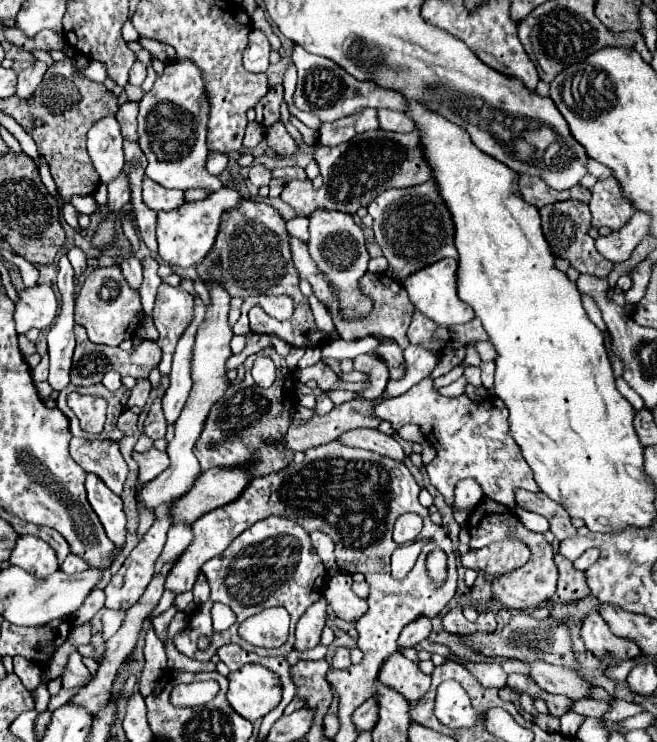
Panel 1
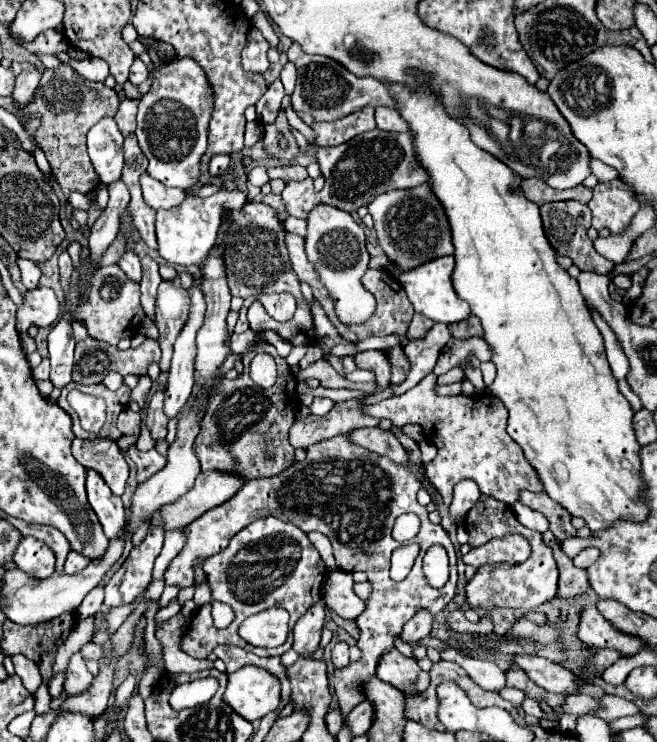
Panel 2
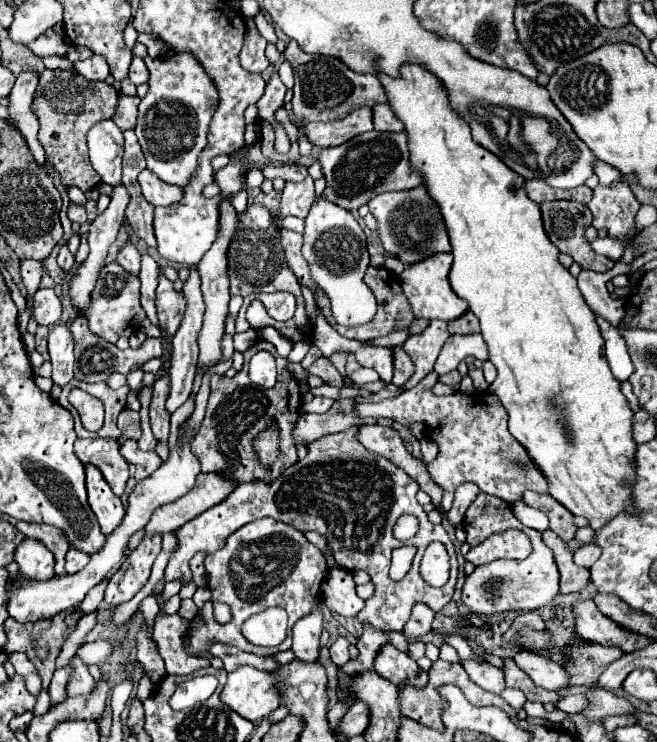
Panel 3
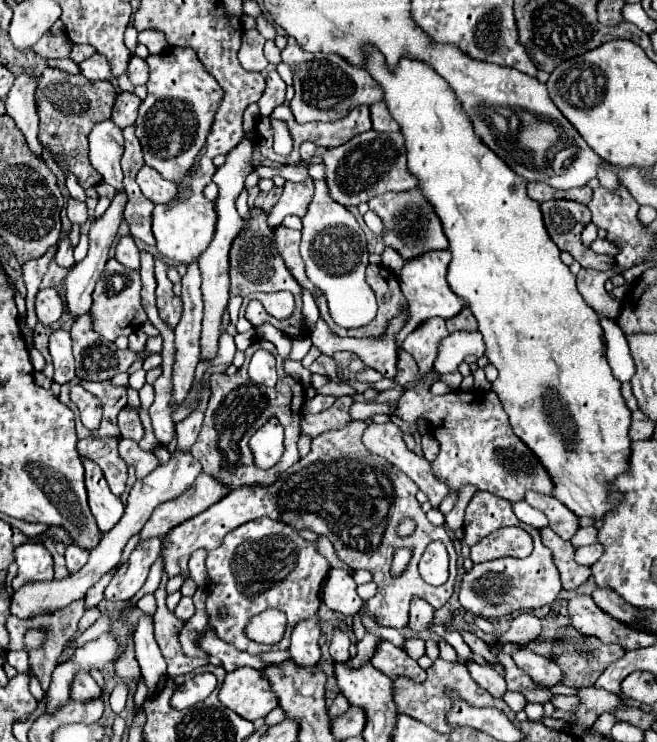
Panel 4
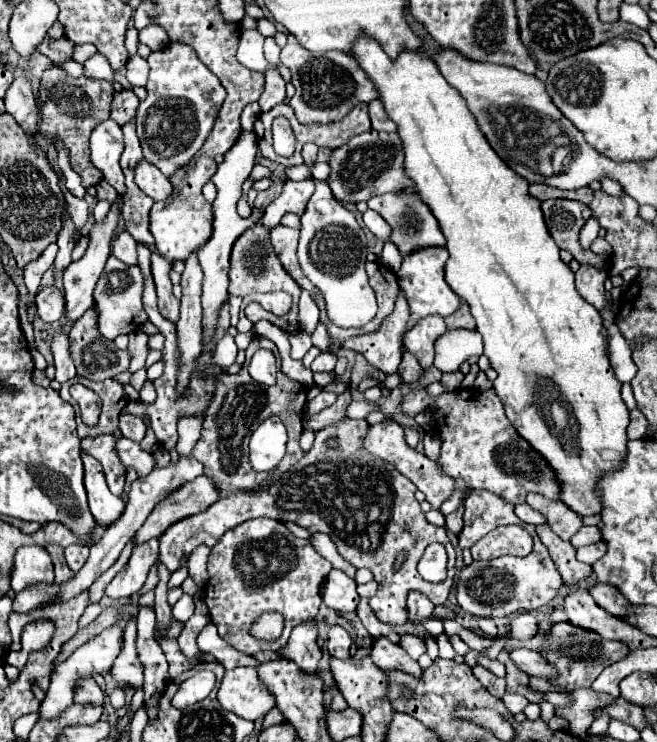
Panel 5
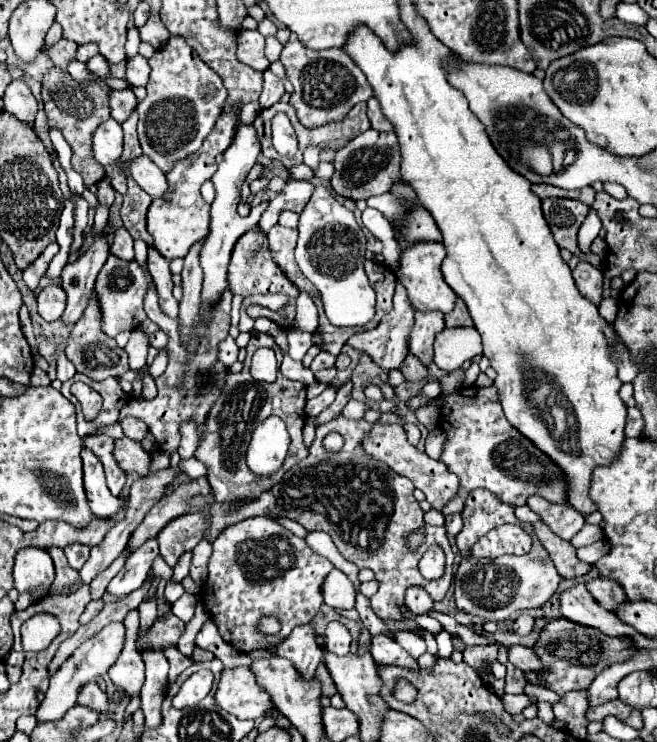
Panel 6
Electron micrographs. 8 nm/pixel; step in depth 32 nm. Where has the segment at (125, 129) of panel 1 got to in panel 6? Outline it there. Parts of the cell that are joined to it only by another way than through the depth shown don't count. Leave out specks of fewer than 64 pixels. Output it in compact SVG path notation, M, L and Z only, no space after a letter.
M112 90L112 92L110 92L112 118L114 118L116 122L120 122L120 124L128 120L128 116L130 116L130 112L136 108L136 104L138 104L138 98L134 96L132 90L120 90L120 92Z

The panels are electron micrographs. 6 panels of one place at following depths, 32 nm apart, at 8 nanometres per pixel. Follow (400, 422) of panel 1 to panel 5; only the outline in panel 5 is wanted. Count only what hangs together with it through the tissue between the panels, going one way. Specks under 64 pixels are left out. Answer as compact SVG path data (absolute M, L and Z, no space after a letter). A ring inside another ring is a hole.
M426 388L410 390L402 400L402 412L414 418L420 412L432 412L436 422L436 434L442 440L440 458L436 460L446 476L454 478L454 494L440 506L442 514L450 514L458 508L466 488L488 490L510 504L522 504L528 492L538 492L546 498L558 500L558 482L550 466L542 460L536 450L530 450L528 442L522 440L510 426L502 402L496 392L482 390L476 396L476 388L446 392L430 396ZM352 402L348 406L346 414L348 414L348 418L362 418L364 420L372 410L376 410L376 406L370 402Z

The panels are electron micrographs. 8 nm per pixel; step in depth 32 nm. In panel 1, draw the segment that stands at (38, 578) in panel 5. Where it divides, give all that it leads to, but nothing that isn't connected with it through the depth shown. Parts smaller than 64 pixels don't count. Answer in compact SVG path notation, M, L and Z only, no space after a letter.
M30 534L18 536L8 562L24 568L28 574L38 578L46 578L58 570L56 552L44 540Z

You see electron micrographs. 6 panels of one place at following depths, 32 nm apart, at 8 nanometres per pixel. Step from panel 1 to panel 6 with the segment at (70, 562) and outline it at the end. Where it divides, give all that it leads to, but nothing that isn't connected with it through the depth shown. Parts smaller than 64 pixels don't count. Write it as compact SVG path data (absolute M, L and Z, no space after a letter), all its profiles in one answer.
M68 544L64 548L64 554L68 558L68 564L74 568L74 570L80 570L84 566L84 562L88 560L88 554L90 554L90 546L84 546L84 544Z

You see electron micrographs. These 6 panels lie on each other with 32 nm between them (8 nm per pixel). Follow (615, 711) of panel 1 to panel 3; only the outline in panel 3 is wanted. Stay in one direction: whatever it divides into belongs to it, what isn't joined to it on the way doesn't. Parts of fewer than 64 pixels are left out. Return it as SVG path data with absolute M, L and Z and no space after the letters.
M598 688L596 692L588 692L588 700L590 700L590 706L582 712L582 716L586 718L598 720L606 716L622 716L622 714L636 712L636 708L626 698L620 698L602 688Z

